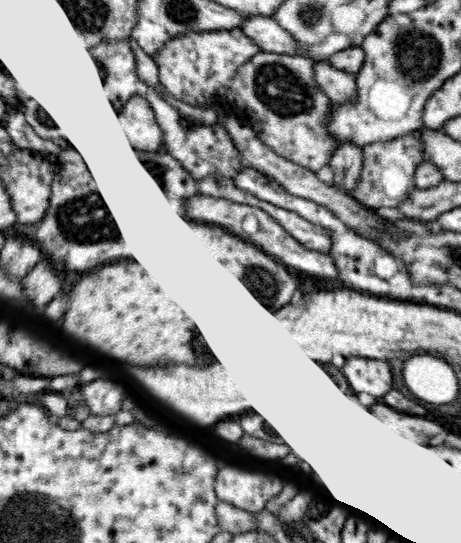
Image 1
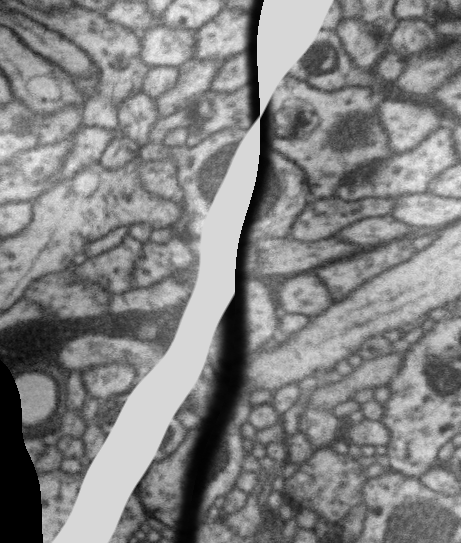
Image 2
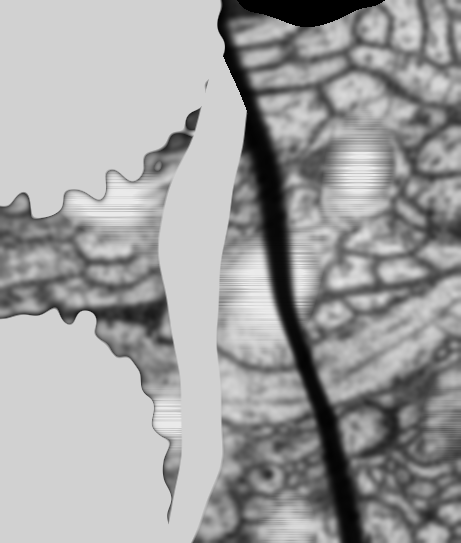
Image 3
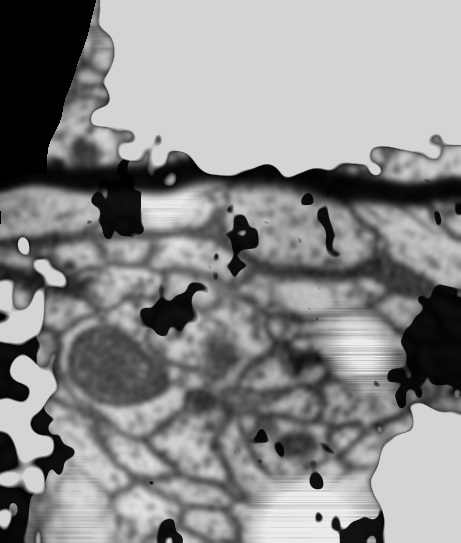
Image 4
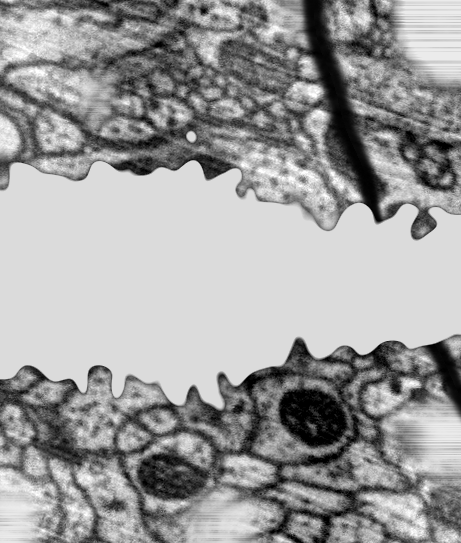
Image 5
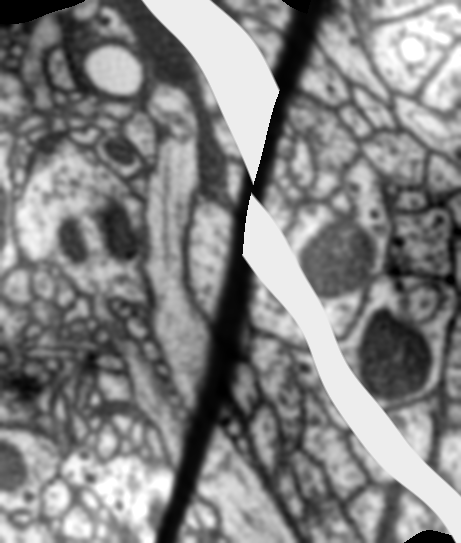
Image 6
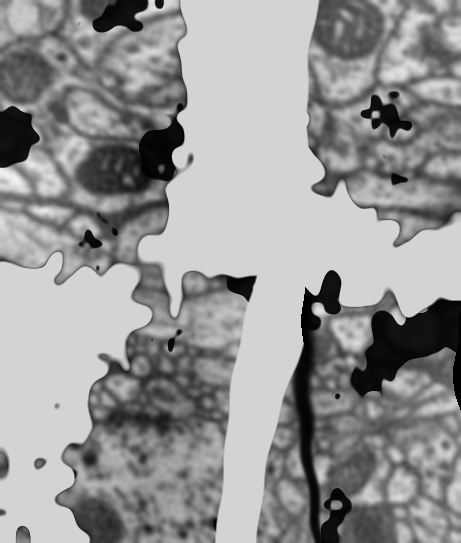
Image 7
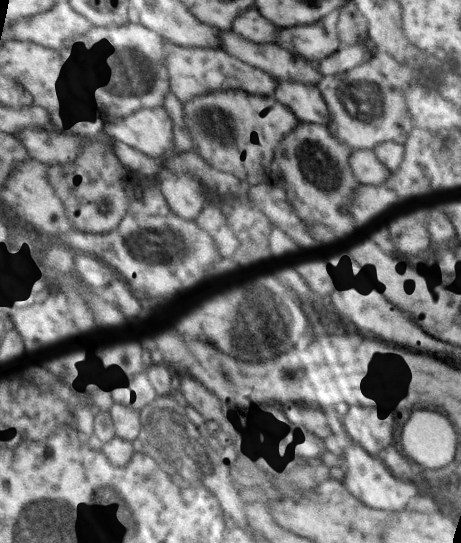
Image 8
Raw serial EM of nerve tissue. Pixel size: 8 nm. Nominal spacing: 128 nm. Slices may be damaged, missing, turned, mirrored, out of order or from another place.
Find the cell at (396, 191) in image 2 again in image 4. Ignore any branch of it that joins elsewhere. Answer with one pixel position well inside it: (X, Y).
(51, 309)

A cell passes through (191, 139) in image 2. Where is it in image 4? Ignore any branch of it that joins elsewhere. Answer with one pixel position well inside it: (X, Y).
(189, 442)

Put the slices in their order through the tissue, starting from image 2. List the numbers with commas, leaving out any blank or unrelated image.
2, 6, 4, 3, 7, 1, 8, 5

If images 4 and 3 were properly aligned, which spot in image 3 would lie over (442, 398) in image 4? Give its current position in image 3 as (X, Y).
(38, 225)

